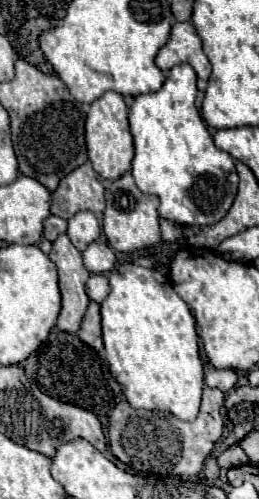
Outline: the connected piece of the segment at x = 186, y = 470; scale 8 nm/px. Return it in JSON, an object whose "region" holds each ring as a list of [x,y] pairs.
{"region":[[[204,388],[202,394],[202,406],[200,406],[200,414],[194,422],[182,422],[178,418],[174,418],[168,412],[160,412],[160,410],[140,410],[140,408],[132,408],[128,402],[120,402],[110,418],[108,418],[108,438],[110,438],[110,450],[112,454],[124,462],[126,466],[130,466],[136,472],[148,472],[148,474],[176,474],[180,478],[190,478],[196,476],[202,468],[204,468],[204,460],[206,456],[214,450],[216,440],[222,436],[224,430],[224,420],[222,420],[222,404],[224,404],[224,394],[222,390],[216,388]]]}

